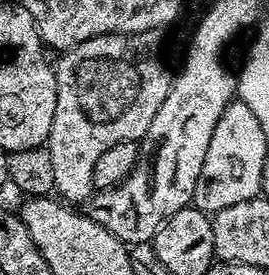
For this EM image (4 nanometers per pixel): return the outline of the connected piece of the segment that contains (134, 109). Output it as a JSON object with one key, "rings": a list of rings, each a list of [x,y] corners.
{"rings":[[[107,33],[86,39],[86,43],[78,43],[73,49],[59,54],[60,62],[57,60],[54,65],[56,110],[46,148],[50,151],[50,160],[54,162],[55,192],[65,202],[87,202],[94,193],[92,180],[98,159],[118,143],[139,142],[150,127],[154,115],[158,115],[158,107],[162,107],[172,86],[173,74],[168,73],[164,66],[154,38],[152,33]]]}

